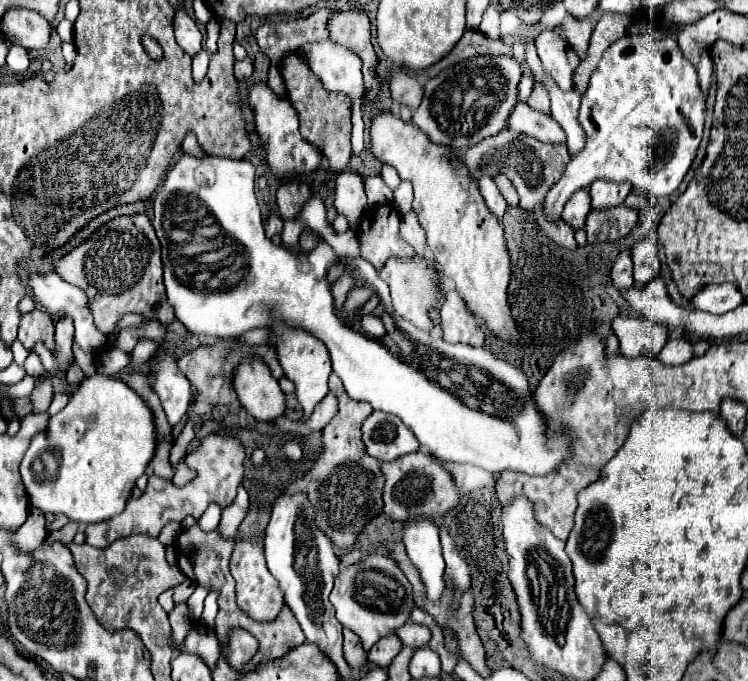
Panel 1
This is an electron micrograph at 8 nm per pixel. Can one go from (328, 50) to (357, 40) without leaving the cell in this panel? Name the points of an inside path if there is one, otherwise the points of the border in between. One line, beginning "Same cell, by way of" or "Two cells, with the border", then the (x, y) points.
Two cells, with the border (330, 39), (346, 46), (363, 60), (362, 71), (365, 85), (365, 100)

